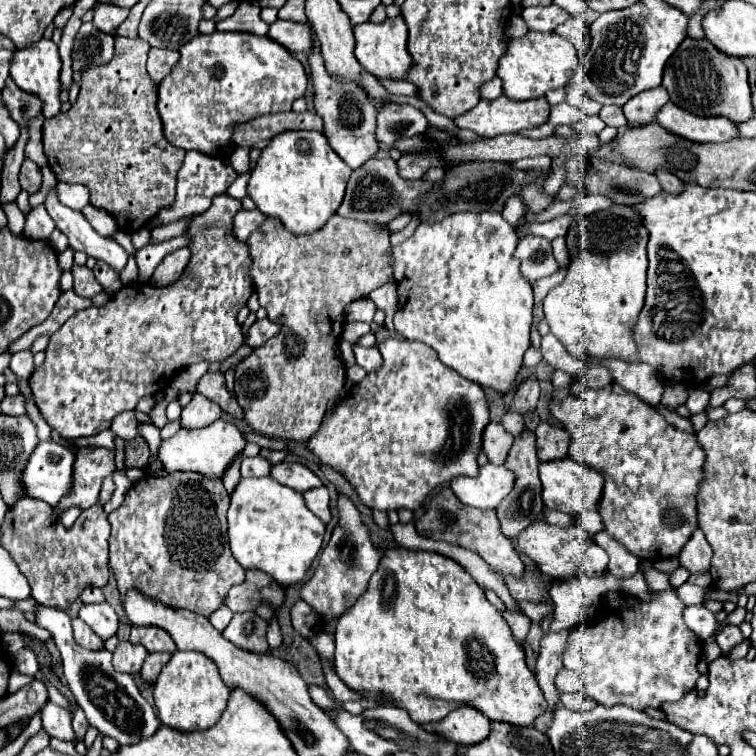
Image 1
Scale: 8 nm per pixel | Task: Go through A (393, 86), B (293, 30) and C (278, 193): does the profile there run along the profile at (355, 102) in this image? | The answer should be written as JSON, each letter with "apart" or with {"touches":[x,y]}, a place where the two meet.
{"A":"apart","B":{"touches":[313,44]},"C":{"touches":[336,151]}}

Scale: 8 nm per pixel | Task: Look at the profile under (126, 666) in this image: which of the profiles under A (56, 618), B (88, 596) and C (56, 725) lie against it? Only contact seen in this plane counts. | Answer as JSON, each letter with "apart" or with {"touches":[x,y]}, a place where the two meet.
{"A":{"touches":[118,670]},"B":"apart","C":"apart"}

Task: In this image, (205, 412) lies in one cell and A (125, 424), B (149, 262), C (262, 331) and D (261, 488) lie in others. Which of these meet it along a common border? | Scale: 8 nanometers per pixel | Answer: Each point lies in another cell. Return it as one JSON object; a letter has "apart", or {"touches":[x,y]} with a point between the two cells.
{"A":"apart","B":"apart","C":"apart","D":"apart"}

